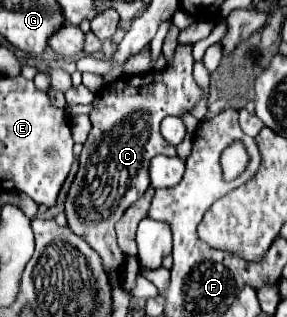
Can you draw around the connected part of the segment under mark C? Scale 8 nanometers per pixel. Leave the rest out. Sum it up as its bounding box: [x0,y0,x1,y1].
[65,45,203,271]

